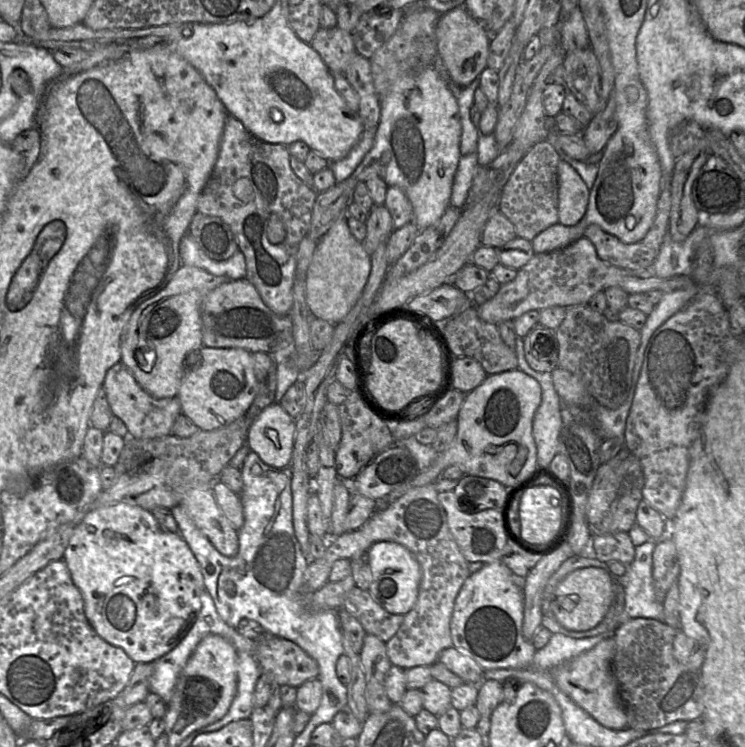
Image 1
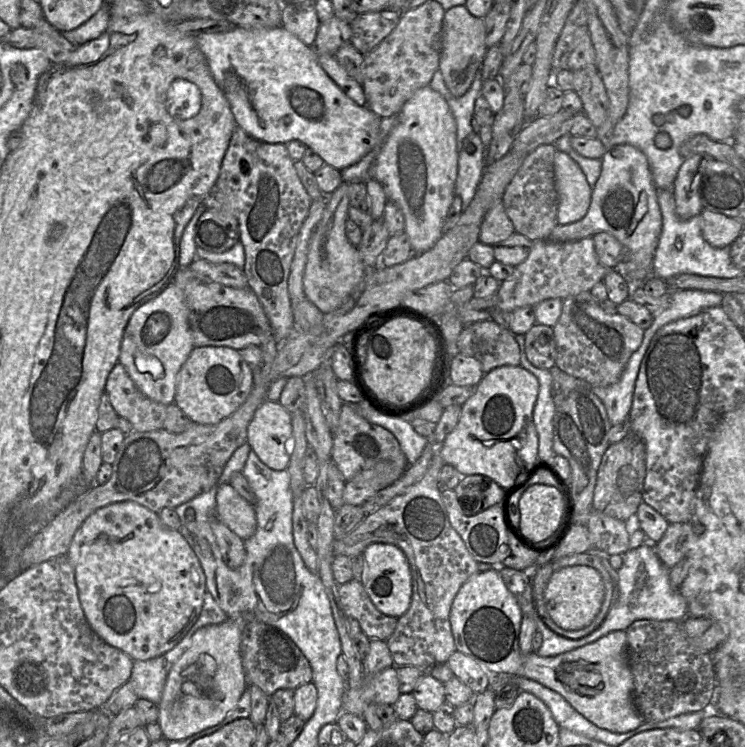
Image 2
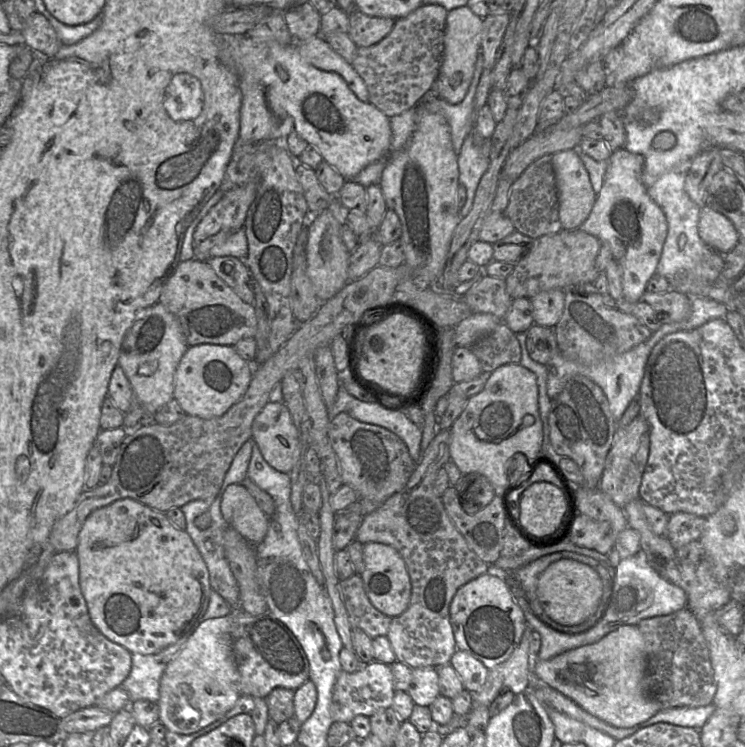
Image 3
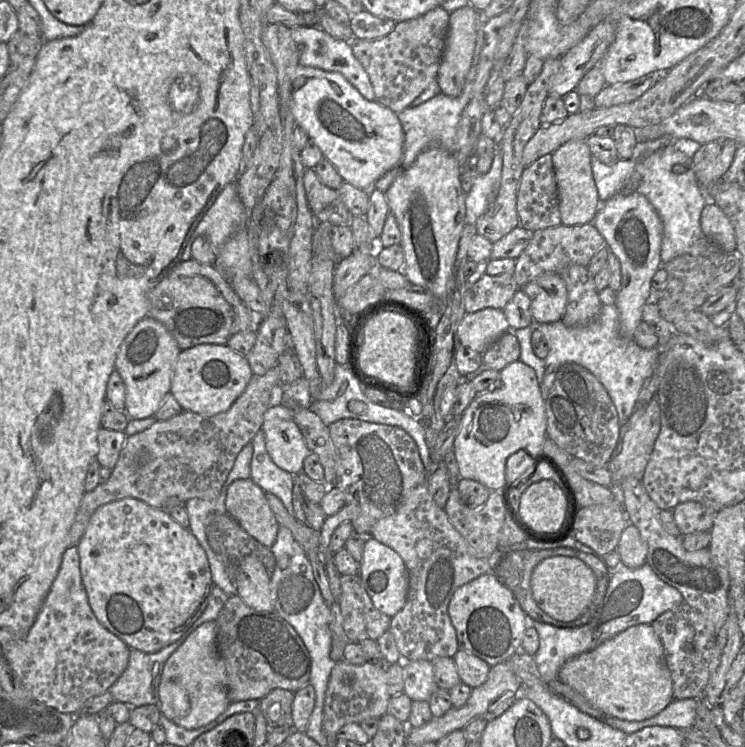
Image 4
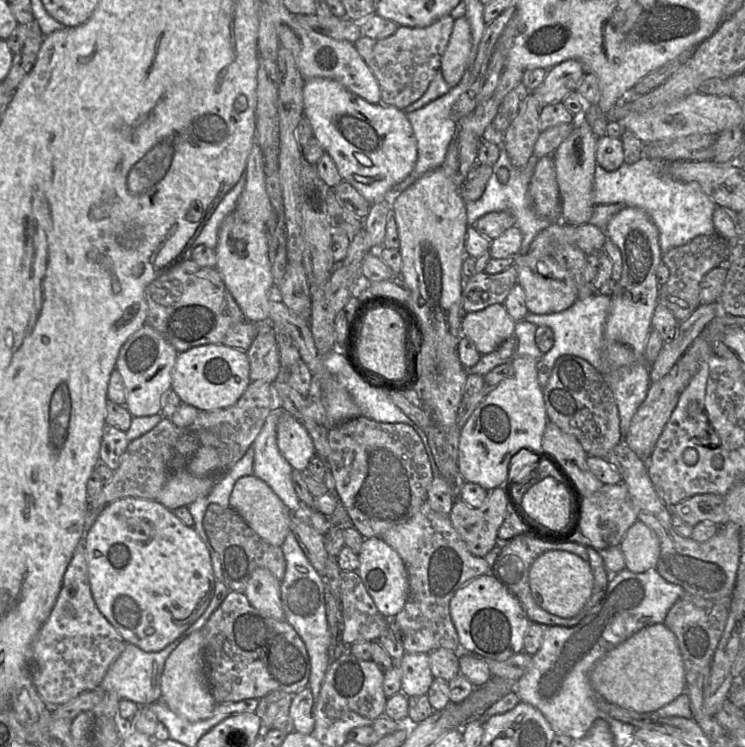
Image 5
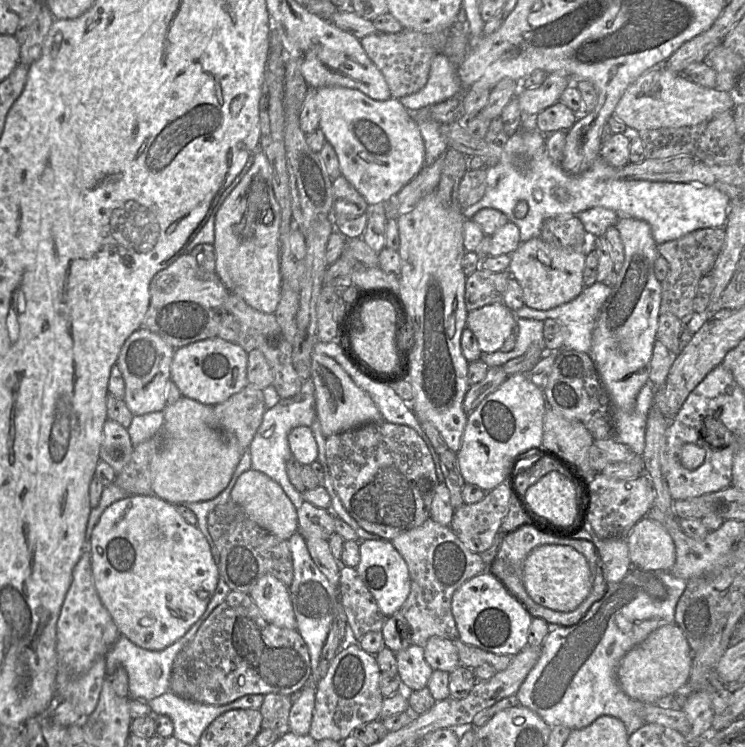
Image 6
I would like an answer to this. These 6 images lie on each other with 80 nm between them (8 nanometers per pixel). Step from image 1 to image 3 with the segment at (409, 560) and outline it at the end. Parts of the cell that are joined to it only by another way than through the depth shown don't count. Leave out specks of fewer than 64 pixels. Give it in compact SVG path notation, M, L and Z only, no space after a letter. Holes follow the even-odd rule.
M378 542L365 544L363 553L361 578L370 602L381 613L391 618L398 617L407 609L411 597L410 576L404 559L394 547Z

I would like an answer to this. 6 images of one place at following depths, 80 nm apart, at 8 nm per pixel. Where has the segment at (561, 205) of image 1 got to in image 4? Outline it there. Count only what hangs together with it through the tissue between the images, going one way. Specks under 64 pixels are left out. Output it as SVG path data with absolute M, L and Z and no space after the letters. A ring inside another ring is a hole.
M586 140L570 141L552 154L553 167L558 187L561 224L576 226L593 223L600 200L592 175L592 153Z

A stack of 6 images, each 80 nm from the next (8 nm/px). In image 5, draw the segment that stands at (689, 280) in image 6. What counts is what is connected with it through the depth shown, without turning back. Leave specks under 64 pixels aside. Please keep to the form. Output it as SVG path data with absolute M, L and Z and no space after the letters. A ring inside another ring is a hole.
M717 233L699 235L688 243L662 254L662 262L669 268L668 281L659 289L659 304L669 309L680 323L686 321L700 306L700 285L705 275L722 266L729 258L727 241Z

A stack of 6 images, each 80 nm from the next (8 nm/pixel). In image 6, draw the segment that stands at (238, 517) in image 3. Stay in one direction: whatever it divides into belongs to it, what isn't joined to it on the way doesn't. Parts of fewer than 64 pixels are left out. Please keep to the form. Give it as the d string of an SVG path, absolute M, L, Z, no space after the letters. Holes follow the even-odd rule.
M249 469L240 475L232 489L230 500L260 528L281 540L289 540L298 531L296 508L282 487L262 472Z

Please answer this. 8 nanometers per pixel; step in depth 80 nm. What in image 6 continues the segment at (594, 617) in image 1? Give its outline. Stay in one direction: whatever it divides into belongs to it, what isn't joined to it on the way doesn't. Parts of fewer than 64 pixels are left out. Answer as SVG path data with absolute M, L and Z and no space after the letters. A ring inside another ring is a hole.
M545 544L535 548L523 563L522 580L534 604L559 612L575 610L592 589L592 573L586 558L566 545Z

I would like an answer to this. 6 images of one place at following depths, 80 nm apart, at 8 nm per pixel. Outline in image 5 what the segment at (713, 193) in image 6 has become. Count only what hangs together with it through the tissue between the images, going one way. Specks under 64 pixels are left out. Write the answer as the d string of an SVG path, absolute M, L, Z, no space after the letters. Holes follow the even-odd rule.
M502 146L499 158L492 166L492 174L486 184L482 196L475 201L466 203L466 215L468 226L474 226L475 222L489 212L506 211L515 217L515 225L522 233L522 244L520 254L526 254L535 237L544 229L548 228L554 221L538 216L531 203L528 193L529 183L537 163L540 159L532 154L527 164L522 168L512 165L509 155ZM642 156L634 164L623 163L614 171L606 171L596 164L593 184L595 205L621 204L645 211L659 232L662 254L681 246L699 235L714 233L713 212L717 205L697 182L682 182L663 173L665 161Z

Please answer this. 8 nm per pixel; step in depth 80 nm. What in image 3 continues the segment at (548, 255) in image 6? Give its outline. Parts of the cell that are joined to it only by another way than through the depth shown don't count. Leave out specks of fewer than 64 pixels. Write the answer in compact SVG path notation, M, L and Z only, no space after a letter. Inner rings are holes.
M552 289L543 291L530 298L534 324L553 328L561 318L565 291Z

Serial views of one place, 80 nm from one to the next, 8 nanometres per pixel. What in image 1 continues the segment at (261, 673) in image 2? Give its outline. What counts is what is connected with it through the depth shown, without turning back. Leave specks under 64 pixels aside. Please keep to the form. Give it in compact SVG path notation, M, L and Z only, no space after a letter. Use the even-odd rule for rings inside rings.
M261 631L254 642L262 675L268 676L272 684L298 688L306 681L318 678L316 660L293 641Z

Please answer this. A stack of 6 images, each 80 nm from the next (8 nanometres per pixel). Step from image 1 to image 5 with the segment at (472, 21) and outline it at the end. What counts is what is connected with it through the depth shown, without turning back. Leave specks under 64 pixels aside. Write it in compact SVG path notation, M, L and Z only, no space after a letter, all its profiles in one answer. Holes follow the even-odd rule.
M466 17L454 20L452 32L441 58L440 71L450 86L454 88L468 69L468 61L472 49L470 23Z

